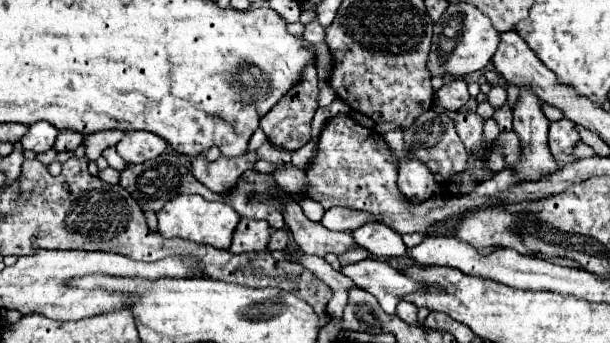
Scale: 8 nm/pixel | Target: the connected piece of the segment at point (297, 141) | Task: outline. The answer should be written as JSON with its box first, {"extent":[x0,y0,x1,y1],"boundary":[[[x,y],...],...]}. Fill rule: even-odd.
{"extent":[260,65,318,151],"boundary":[[[308,65],[302,75],[302,83],[298,83],[294,87],[294,91],[290,91],[286,97],[282,97],[282,101],[278,101],[272,107],[272,111],[266,117],[262,117],[260,129],[266,133],[266,137],[272,145],[296,151],[310,141],[310,123],[312,123],[316,109],[318,109],[318,77],[316,77],[316,67]]]}

